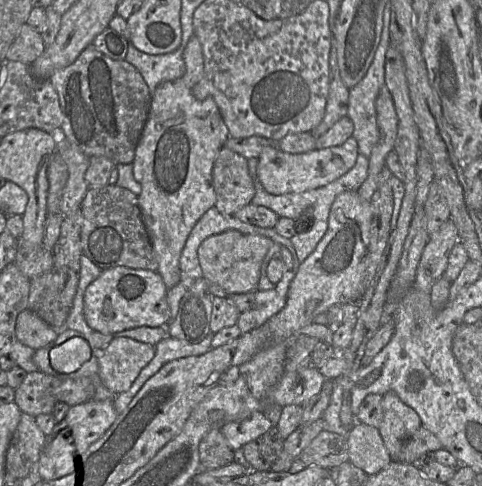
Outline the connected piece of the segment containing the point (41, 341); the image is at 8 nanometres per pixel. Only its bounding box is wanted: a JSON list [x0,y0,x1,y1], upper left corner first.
[15,309,58,351]

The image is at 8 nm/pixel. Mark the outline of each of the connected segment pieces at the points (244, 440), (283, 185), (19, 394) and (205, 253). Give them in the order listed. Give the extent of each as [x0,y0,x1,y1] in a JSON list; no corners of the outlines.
[[221,411,274,450],[258,136,359,195],[15,372,95,417],[198,230,273,294]]

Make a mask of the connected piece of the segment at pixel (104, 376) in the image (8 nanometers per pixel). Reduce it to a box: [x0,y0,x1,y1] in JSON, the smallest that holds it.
[98,337,155,394]

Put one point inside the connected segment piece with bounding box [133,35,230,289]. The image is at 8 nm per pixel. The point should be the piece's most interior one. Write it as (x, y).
(174, 158)

